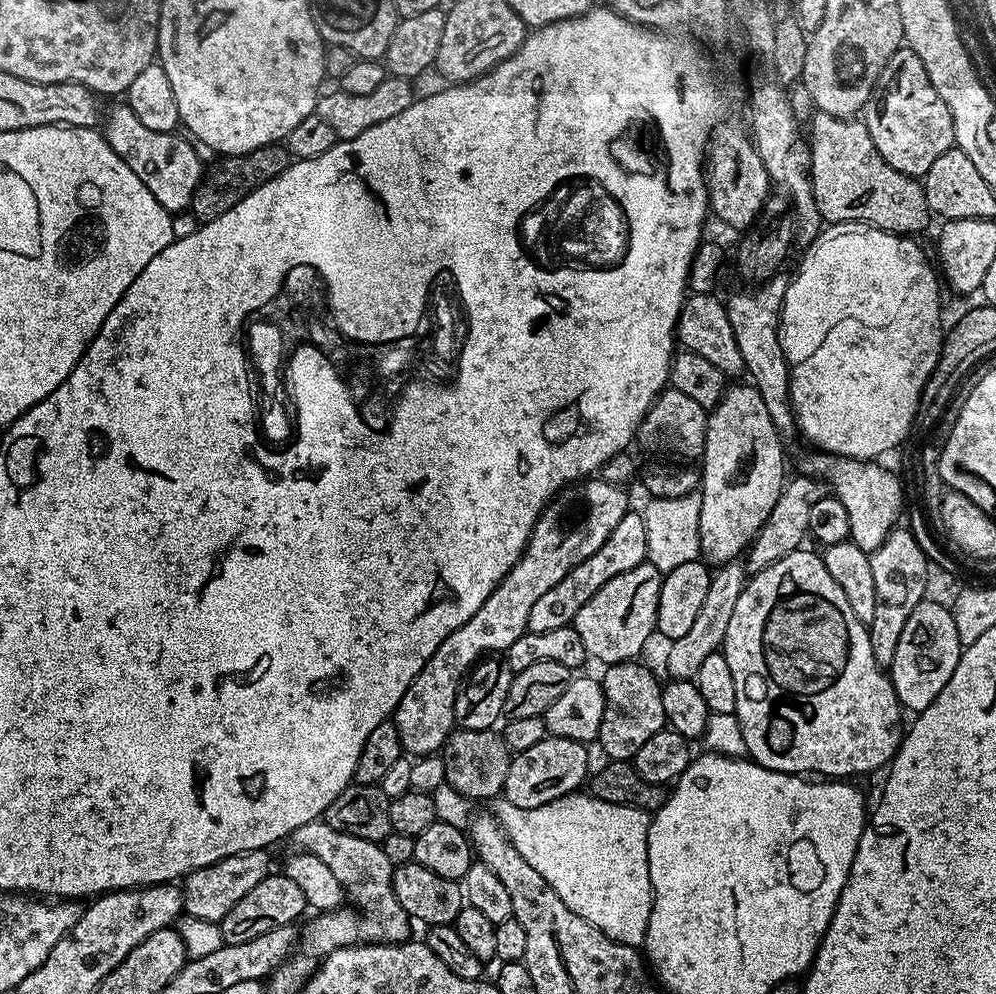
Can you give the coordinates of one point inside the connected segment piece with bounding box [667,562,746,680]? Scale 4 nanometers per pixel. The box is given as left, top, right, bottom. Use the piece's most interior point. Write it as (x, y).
(707, 633)

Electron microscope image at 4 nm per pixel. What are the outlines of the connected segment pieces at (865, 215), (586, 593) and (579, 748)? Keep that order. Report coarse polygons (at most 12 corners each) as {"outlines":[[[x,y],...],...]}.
{"outlines":[[[859,119],[806,132],[821,221],[922,231],[923,183]],[[629,510],[610,538],[534,602],[528,631],[558,630],[610,578],[647,558]],[[545,734],[515,753],[503,799],[537,808],[589,779],[587,744]]]}

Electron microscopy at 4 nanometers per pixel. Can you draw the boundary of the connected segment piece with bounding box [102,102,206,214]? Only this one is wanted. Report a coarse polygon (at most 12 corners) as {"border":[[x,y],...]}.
{"border":[[127,103],[102,120],[110,150],[173,214],[206,171],[191,139],[142,126]]}

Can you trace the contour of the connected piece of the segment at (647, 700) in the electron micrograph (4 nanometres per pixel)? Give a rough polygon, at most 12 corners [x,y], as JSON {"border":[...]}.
{"border":[[640,662],[603,669],[599,742],[631,761],[666,726],[661,681]]}

